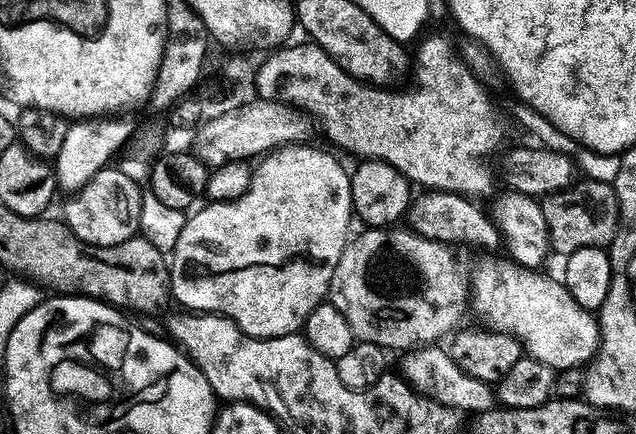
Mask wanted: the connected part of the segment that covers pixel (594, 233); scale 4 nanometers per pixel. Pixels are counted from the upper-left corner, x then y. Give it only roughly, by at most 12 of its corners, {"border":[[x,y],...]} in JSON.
{"border":[[611,183],[540,200],[553,253],[607,249],[620,227]]}

